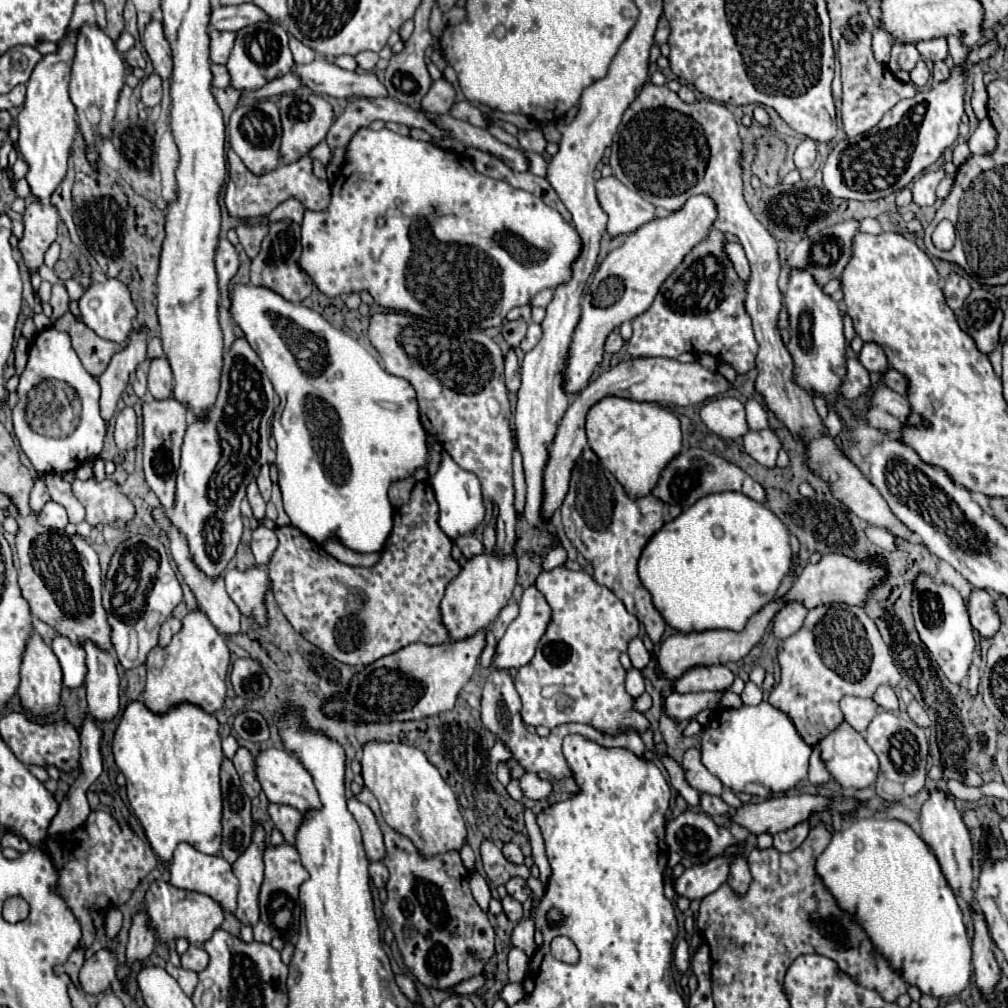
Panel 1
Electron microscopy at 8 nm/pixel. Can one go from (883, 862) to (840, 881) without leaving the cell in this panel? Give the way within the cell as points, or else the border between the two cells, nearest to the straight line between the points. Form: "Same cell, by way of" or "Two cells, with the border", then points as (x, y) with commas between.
Same cell, by way of (862, 877)

